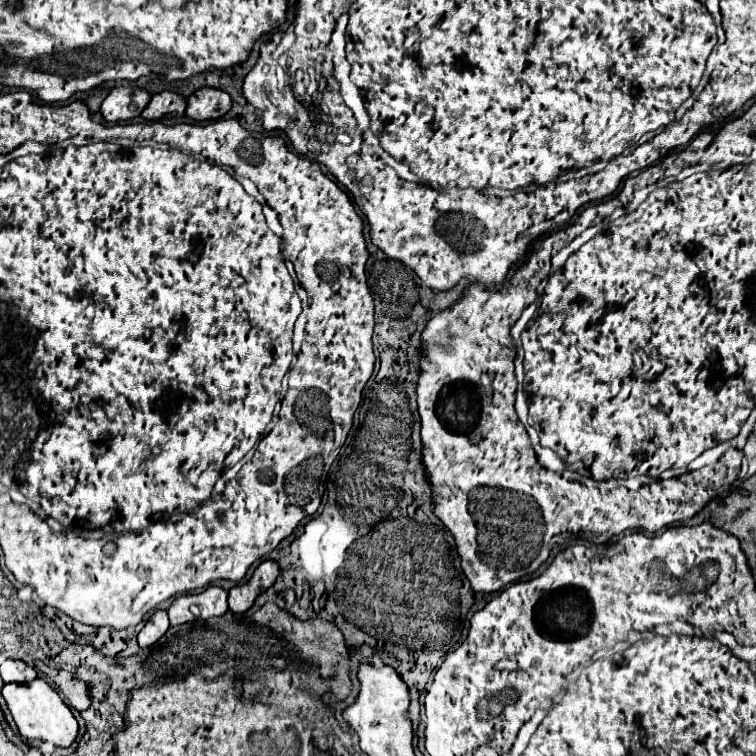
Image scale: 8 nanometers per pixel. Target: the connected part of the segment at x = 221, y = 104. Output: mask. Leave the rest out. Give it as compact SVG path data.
M201 87L187 99L187 115L197 121L221 119L231 109L231 97L217 87Z

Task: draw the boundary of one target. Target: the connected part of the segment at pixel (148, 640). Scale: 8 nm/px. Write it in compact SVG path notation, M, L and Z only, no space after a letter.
M159 609L151 615L151 619L145 623L145 627L139 631L139 645L149 647L153 645L165 631L169 629L169 617L167 611Z

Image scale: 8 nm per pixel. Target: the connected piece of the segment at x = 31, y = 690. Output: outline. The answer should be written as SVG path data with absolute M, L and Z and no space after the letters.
M35 679L31 683L23 683L23 685L9 683L3 687L3 697L19 727L19 733L25 739L41 739L41 741L49 741L57 747L71 747L75 743L77 733L79 733L77 719L73 717L69 707L61 701L61 697L43 679Z

